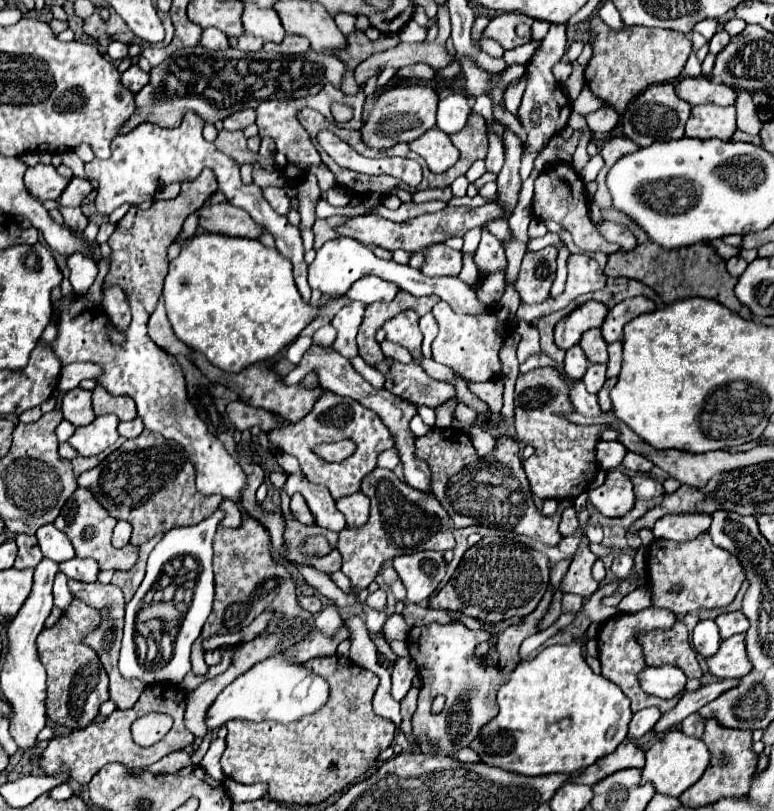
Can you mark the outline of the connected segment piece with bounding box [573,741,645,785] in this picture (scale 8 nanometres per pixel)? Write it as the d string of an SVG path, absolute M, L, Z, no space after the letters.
M621 743L611 755L601 757L599 761L595 761L593 765L589 765L581 777L573 779L575 783L585 783L585 785L593 785L599 783L601 779L621 771L621 769L631 769L631 767L643 767L645 765L645 753L633 745L633 743Z

